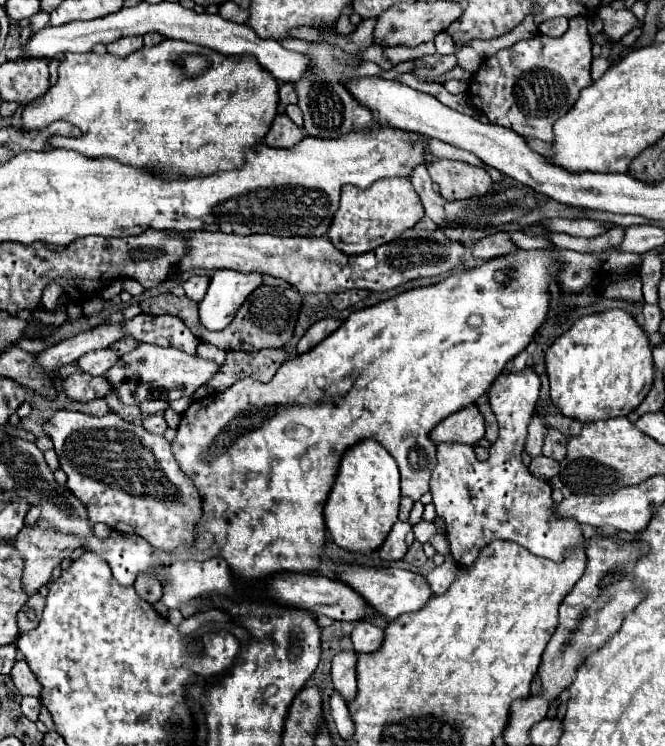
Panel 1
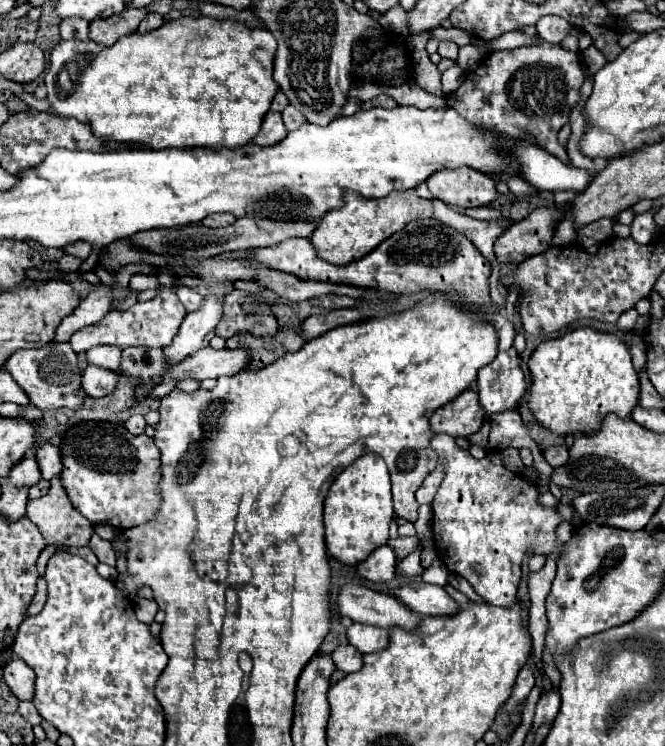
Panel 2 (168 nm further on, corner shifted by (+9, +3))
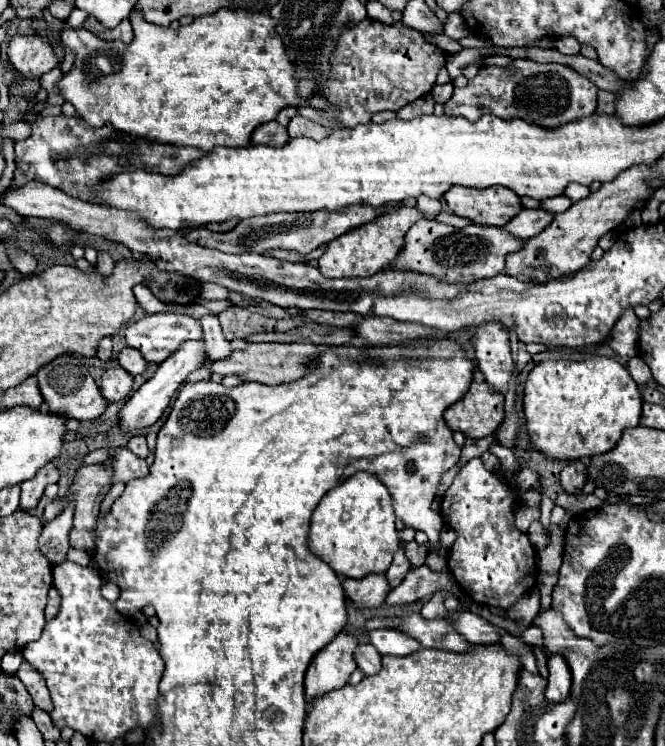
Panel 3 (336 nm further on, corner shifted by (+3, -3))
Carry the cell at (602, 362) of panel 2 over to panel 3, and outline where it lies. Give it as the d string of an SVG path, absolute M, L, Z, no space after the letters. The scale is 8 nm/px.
M590 356L580 362L544 360L530 372L524 388L524 418L534 448L552 460L582 460L612 450L622 432L638 426L642 398L626 366Z

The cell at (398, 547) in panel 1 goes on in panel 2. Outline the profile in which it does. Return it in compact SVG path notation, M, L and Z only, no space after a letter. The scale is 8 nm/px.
M388 544L376 548L376 552L372 552L364 562L358 564L358 574L374 582L390 580L394 572L396 572L396 554Z

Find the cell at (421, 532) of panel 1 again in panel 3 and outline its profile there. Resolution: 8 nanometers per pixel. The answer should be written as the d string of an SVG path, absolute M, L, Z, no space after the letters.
M400 548L400 550L394 554L394 562L392 562L392 566L388 568L388 572L386 572L386 578L388 578L388 582L390 582L390 588L396 588L396 586L404 580L404 576L408 574L408 570L410 570L410 562L408 562L408 558L404 556L404 548Z

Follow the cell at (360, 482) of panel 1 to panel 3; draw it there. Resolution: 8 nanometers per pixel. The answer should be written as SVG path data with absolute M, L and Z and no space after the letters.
M356 472L320 500L312 514L308 548L340 576L364 578L364 574L384 574L400 546L394 520L392 498L386 486L368 472Z

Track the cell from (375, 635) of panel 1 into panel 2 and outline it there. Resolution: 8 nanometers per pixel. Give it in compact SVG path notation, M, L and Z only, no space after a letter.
M352 624L346 636L348 636L348 642L360 652L378 652L388 644L388 630L366 626L366 624Z

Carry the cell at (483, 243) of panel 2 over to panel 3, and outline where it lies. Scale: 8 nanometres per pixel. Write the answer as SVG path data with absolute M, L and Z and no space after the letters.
M522 210L516 218L512 218L504 230L508 230L510 234L514 234L516 238L528 240L536 234L540 234L550 222L552 222L554 214L548 210Z

